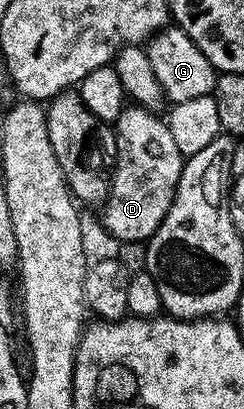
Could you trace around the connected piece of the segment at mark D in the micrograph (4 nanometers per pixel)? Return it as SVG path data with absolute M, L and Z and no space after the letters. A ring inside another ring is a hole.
M135 104L125 105L116 117L116 161L111 175L112 188L102 203L104 226L116 237L117 243L144 242L162 224L178 180L182 176L185 155L178 152L174 136L170 136L167 121L159 113Z

